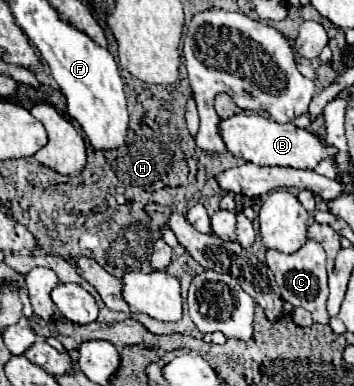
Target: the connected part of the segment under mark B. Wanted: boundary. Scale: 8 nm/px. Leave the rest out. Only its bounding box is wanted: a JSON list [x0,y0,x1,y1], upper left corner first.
[219,114,337,170]

